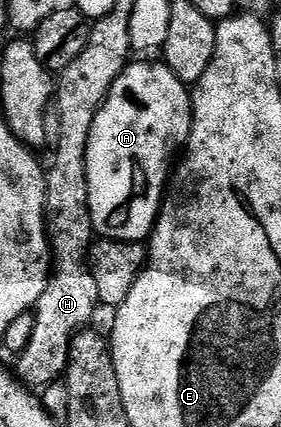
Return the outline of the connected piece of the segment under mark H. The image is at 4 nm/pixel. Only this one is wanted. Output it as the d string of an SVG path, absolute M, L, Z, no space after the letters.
M103 16L91 28L94 29L90 32L90 45L83 50L82 56L75 58L74 68L66 72L66 81L56 88L58 157L46 172L46 231L53 260L52 279L44 294L40 294L33 313L32 338L24 351L16 356L18 379L34 390L65 377L72 342L89 325L86 323L93 318L94 311L100 308L96 278L90 273L88 263L96 233L88 202L86 147L90 144L96 114L102 109L114 79L131 59L132 49L126 24L118 24L118 20L107 20Z

